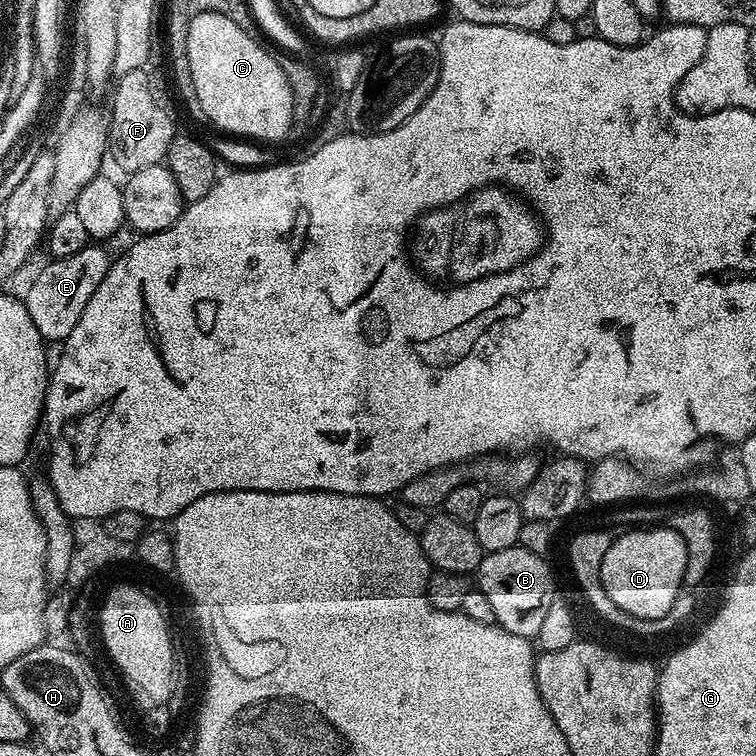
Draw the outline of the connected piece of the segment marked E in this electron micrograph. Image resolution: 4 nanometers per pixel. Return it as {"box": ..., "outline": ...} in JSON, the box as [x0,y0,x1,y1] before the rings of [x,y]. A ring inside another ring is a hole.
{"box":[22,246,110,342],"outline":[[[89,246],[78,250],[78,254],[74,254],[70,258],[49,259],[47,261],[49,264],[33,278],[28,293],[23,293],[22,299],[30,314],[30,322],[34,322],[38,334],[44,341],[52,342],[52,340],[56,340],[56,342],[62,342],[70,334],[70,330],[74,330],[74,326],[78,326],[78,318],[82,318],[82,310],[86,310],[86,302],[90,302],[94,290],[98,290],[98,286],[102,286],[102,278],[106,278],[108,273],[110,256],[107,256],[100,248],[103,247]]]}

